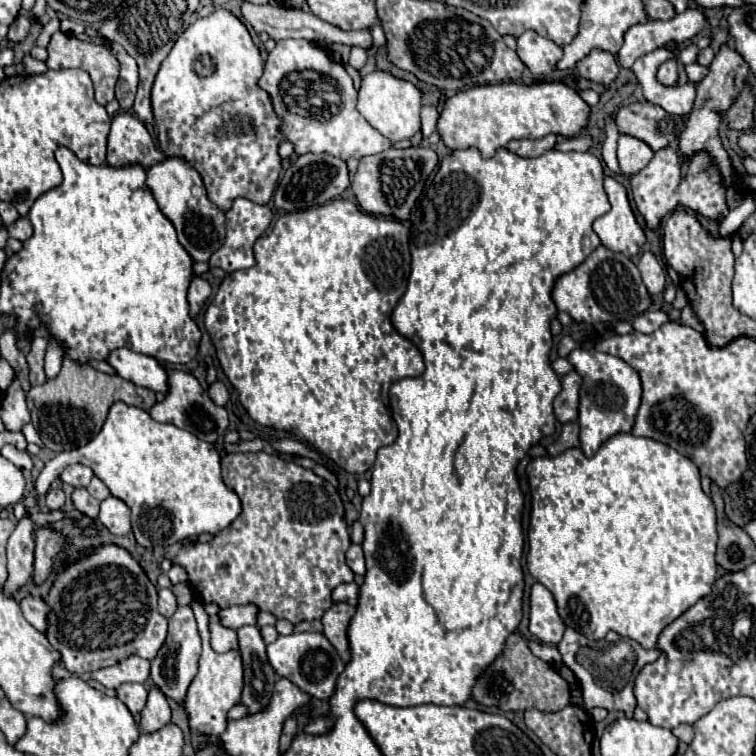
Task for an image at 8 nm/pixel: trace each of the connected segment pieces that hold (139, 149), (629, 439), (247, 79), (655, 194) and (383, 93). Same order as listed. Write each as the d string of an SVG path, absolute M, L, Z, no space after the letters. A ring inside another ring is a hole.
M118 112L112 120L108 136L108 166L124 168L124 164L140 164L144 168L164 160L142 120L134 112Z
M616 434L608 442L600 446L600 450L588 458L580 448L570 448L562 452L556 458L536 458L528 464L526 468L528 474L528 484L532 492L532 512L530 512L530 530L528 530L528 570L530 574L544 584L556 598L558 612L568 628L578 630L580 634L588 636L590 640L602 640L608 632L616 632L624 638L636 640L642 648L656 648L658 636L668 626L674 622L682 612L686 612L690 606L694 606L700 598L710 594L710 588L716 580L716 514L714 514L714 504L710 496L706 496L700 488L700 474L698 468L682 454L678 454L674 448L660 444L650 438L638 438L632 434Z
M220 8L206 18L198 18L186 28L162 62L152 86L152 112L160 150L166 156L182 156L192 162L204 180L208 198L222 212L228 212L238 196L248 198L254 204L268 204L274 196L274 188L282 170L282 158L278 154L278 146L284 138L280 132L280 118L272 108L268 92L258 86L260 76L262 58L246 26L234 14ZM202 56L210 56L214 62L214 70L208 76L200 76L196 72L196 62ZM226 102L230 102L230 108L218 108Z
M662 148L658 152L654 152L654 158L650 160L650 164L642 172L638 172L630 178L632 198L650 230L656 230L660 226L662 218L680 206L696 210L696 214L700 214L708 220L722 222L730 210L726 204L726 186L722 182L724 182L724 178L720 174L720 166L714 162L714 158L708 154L708 150L696 152L696 156L692 156L690 164L682 166L678 152L672 148Z
M374 70L362 78L362 86L358 90L358 110L368 120L370 126L374 126L382 136L386 136L390 142L398 142L404 138L412 138L420 130L420 90L406 82L398 80L388 72Z

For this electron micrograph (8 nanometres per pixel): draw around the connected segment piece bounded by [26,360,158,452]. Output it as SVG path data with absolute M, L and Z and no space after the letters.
M64 360L62 370L54 380L42 386L34 386L28 396L28 408L32 414L32 424L42 438L42 444L52 452L64 452L90 442L102 428L106 414L114 402L124 402L150 412L156 404L156 394L148 388L138 388L120 376L108 376L92 366L80 366L74 360Z

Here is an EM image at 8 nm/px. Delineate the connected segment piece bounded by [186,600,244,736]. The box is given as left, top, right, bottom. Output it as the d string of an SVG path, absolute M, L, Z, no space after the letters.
M194 600L190 604L196 622L198 622L198 632L202 638L202 656L198 662L198 674L192 680L188 694L186 694L186 712L188 712L188 724L192 730L210 734L210 736L220 736L224 728L228 726L228 710L240 702L242 696L242 658L238 650L230 650L226 654L218 654L210 646L210 630L208 630L208 614L202 606L202 602Z

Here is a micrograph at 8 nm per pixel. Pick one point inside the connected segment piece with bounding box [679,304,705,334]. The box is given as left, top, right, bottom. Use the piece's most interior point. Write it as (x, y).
(688, 316)

